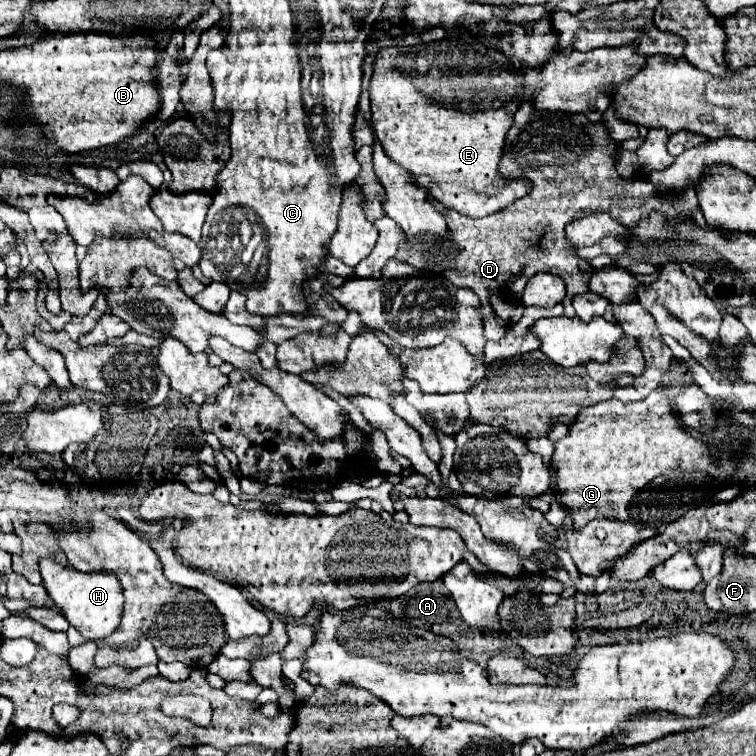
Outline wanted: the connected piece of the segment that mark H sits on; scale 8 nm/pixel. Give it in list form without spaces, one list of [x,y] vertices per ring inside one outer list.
[[[50,557],[40,559],[40,573],[42,573],[42,583],[52,597],[52,601],[62,609],[64,617],[74,625],[86,639],[104,639],[114,633],[114,629],[120,623],[122,615],[122,587],[110,571],[90,571],[82,573],[76,571],[74,567],[64,567],[56,563]]]

